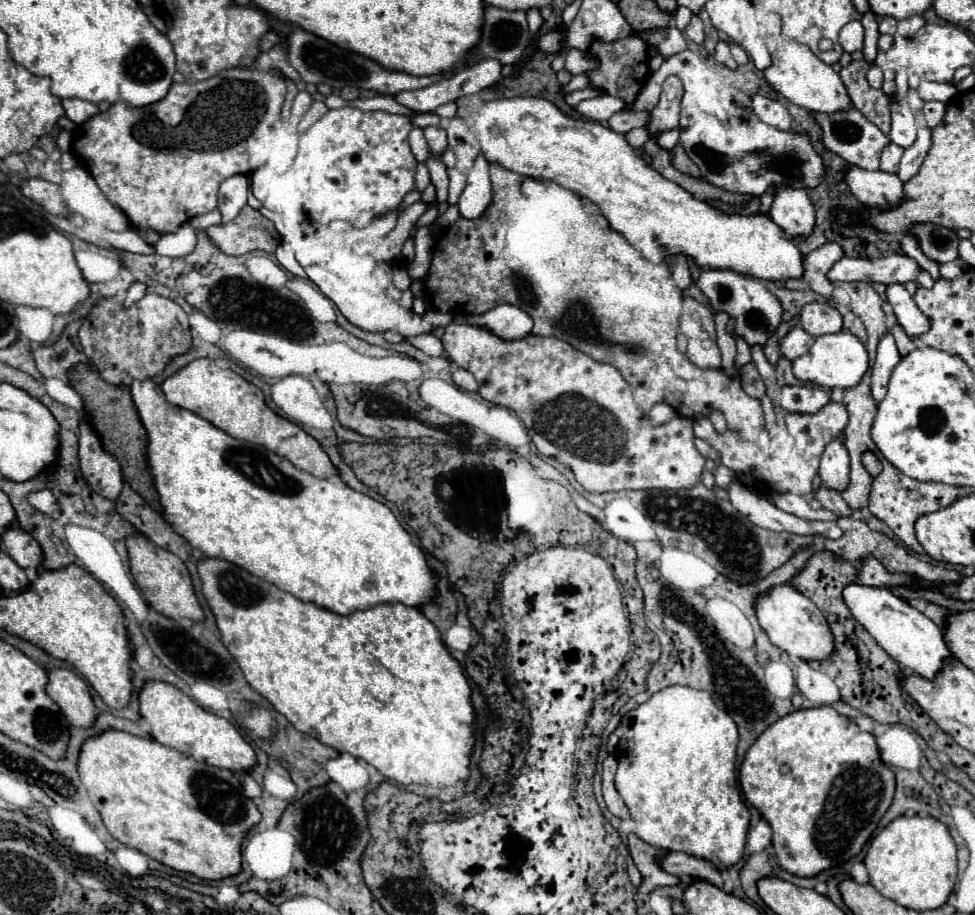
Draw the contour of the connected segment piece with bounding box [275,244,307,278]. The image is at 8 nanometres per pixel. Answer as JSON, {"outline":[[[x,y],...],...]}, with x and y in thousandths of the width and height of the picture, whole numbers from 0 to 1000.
{"outline":[[[286,267],[284,273],[282,273],[282,280],[284,280],[284,286],[286,286],[294,297],[298,297],[301,302],[305,302],[305,304],[313,304],[313,302],[315,302],[313,295],[311,295],[311,293],[307,291],[307,286],[303,284],[301,273],[298,273],[294,267]]]}

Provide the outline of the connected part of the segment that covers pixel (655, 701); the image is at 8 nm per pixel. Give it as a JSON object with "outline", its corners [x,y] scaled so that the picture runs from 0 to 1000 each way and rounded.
{"outline":[[[686,750],[670,758],[637,789],[637,811],[633,813],[635,842],[631,859],[653,901],[653,914],[678,929],[703,931],[727,940],[735,951],[746,951],[762,936],[768,907],[768,885],[756,861],[756,793],[748,780],[737,776],[727,756],[707,750]]]}

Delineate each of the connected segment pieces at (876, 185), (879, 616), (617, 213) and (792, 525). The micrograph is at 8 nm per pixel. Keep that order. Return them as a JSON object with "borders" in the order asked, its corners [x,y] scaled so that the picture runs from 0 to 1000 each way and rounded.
{"borders":[[[[885,184],[869,186],[869,201],[881,221],[902,230],[916,230],[926,223],[926,197],[920,190],[910,190],[904,186],[891,188]]],[[[871,638],[865,645],[865,654],[877,673],[877,678],[887,684],[887,689],[902,702],[902,706],[922,723],[922,728],[932,734],[957,743],[971,721],[977,721],[973,706],[969,704],[967,689],[957,682],[949,671],[922,656],[910,643],[893,643],[883,638]]],[[[514,107],[495,111],[489,120],[485,120],[477,133],[487,144],[495,170],[502,179],[512,179],[518,186],[524,186],[534,192],[565,197],[575,201],[577,205],[602,214],[606,221],[614,223],[627,249],[643,260],[643,264],[657,275],[670,289],[682,284],[684,278],[694,280],[703,278],[713,284],[713,289],[721,293],[739,293],[752,295],[758,299],[768,299],[778,306],[805,306],[805,304],[822,304],[822,278],[817,269],[803,260],[803,251],[789,238],[774,236],[746,236],[731,230],[727,223],[711,216],[698,203],[680,195],[668,181],[664,181],[657,170],[643,157],[641,149],[616,138],[608,131],[592,131],[579,127],[567,111],[559,107]]],[[[752,527],[748,533],[750,551],[764,562],[772,573],[793,579],[793,581],[811,581],[819,586],[846,586],[846,588],[861,588],[865,581],[856,570],[830,570],[822,568],[813,562],[807,562],[799,557],[795,551],[791,551],[787,544],[776,542],[762,533],[758,527]]]]}

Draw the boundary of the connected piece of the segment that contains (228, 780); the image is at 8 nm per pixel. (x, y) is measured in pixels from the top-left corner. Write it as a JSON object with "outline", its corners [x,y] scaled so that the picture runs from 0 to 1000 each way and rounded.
{"outline":[[[110,798],[85,813],[81,848],[110,907],[128,925],[134,925],[173,949],[200,955],[208,962],[229,962],[247,953],[247,920],[268,896],[268,887],[259,874],[249,868],[249,857],[243,846],[204,833],[194,824],[182,822],[163,811]]]}

